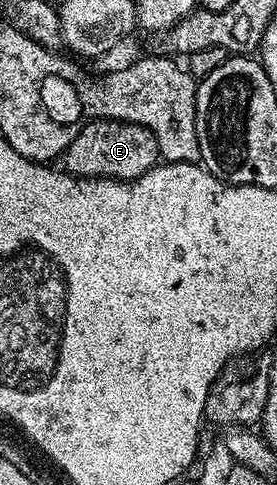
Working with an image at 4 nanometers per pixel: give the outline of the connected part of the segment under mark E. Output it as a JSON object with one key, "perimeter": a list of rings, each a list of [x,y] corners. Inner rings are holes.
{"perimeter":[[[102,117],[82,127],[74,143],[62,154],[63,168],[77,177],[114,177],[118,181],[135,181],[148,173],[161,160],[158,139],[145,125],[114,121]]]}

